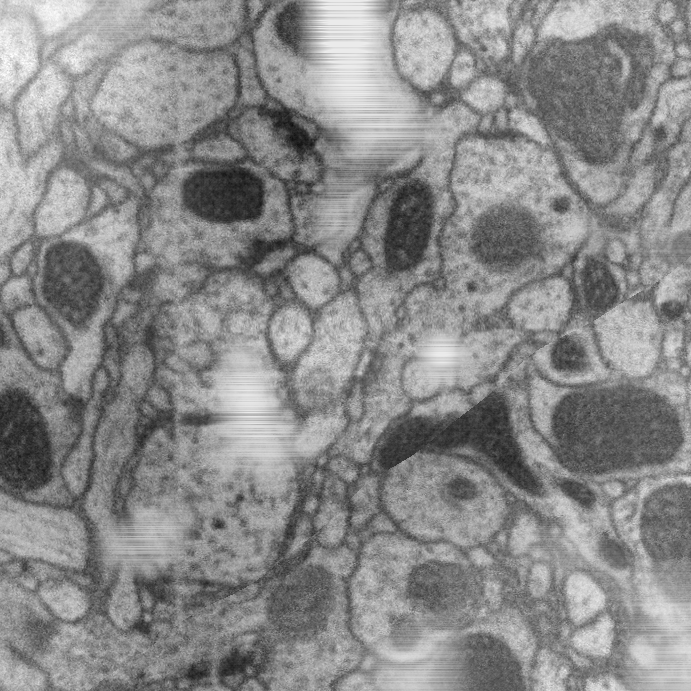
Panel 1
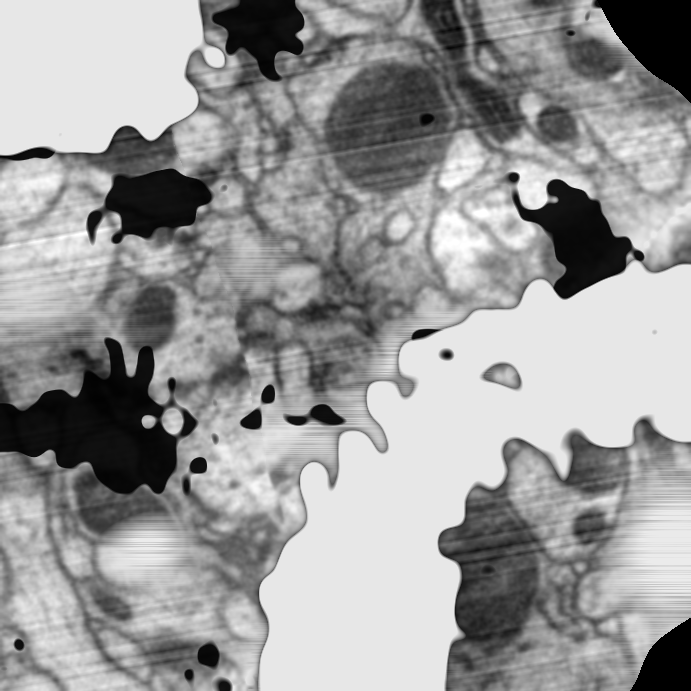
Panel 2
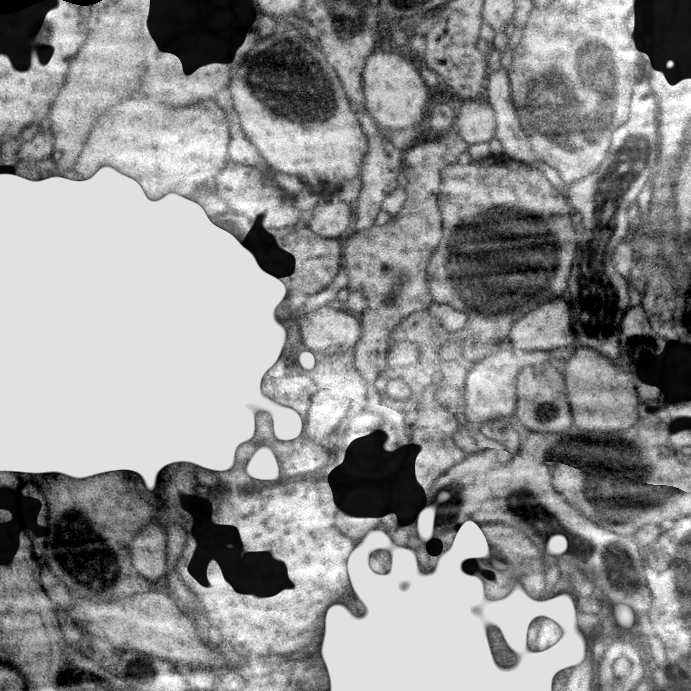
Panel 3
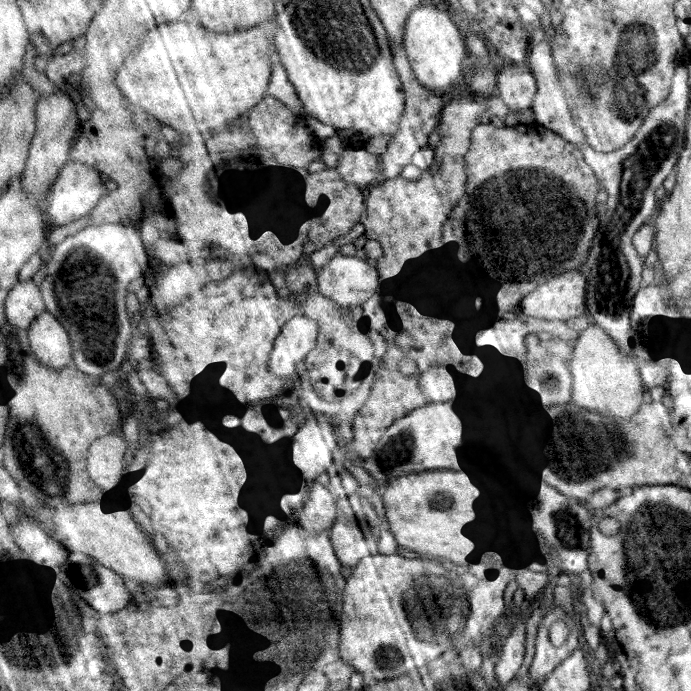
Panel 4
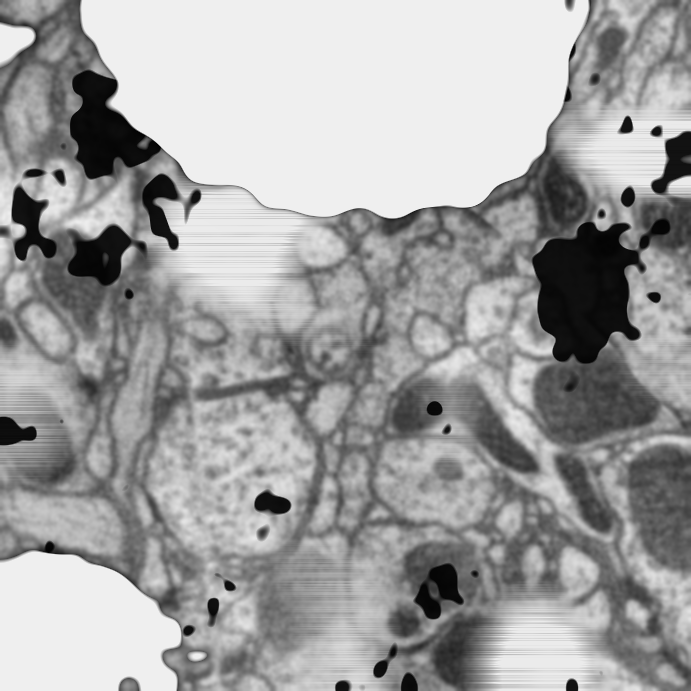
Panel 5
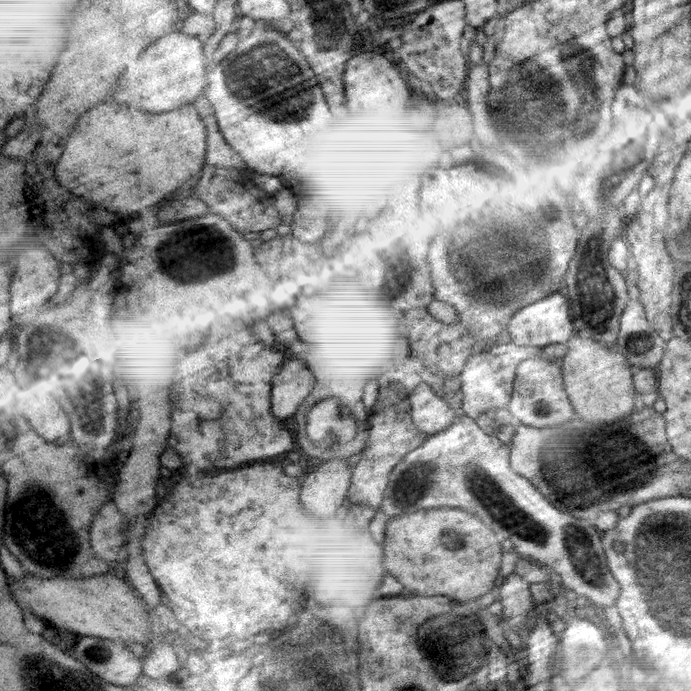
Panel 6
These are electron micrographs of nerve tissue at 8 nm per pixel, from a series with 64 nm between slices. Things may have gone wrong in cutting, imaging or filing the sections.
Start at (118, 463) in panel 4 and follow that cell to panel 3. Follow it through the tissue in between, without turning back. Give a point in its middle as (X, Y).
(148, 552)

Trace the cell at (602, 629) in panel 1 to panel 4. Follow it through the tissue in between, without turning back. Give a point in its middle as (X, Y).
(572, 680)

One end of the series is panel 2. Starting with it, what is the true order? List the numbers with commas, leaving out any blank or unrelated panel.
2, 4, 3, 6, 5, 1

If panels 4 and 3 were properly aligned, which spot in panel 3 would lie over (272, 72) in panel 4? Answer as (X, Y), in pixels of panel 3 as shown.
(234, 137)

